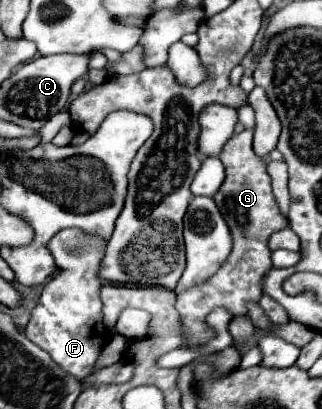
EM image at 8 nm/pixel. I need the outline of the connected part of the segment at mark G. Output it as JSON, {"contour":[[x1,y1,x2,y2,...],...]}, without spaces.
{"contour":[[243,130,233,134,233,138,225,144,223,154,219,156,225,166,225,180,213,200,217,202,225,222,229,224,233,236,231,258,221,266,215,278,203,282,203,286,195,286,177,296,177,310,183,326,183,348,197,348,217,336,217,332,207,324,207,314,215,308,225,308,233,318,247,316,247,304,259,302,261,298,261,280,273,268,271,250,267,240,273,232,283,230,287,220,281,216,279,206,271,194,271,178,267,174,267,164,253,152,253,130]]}

